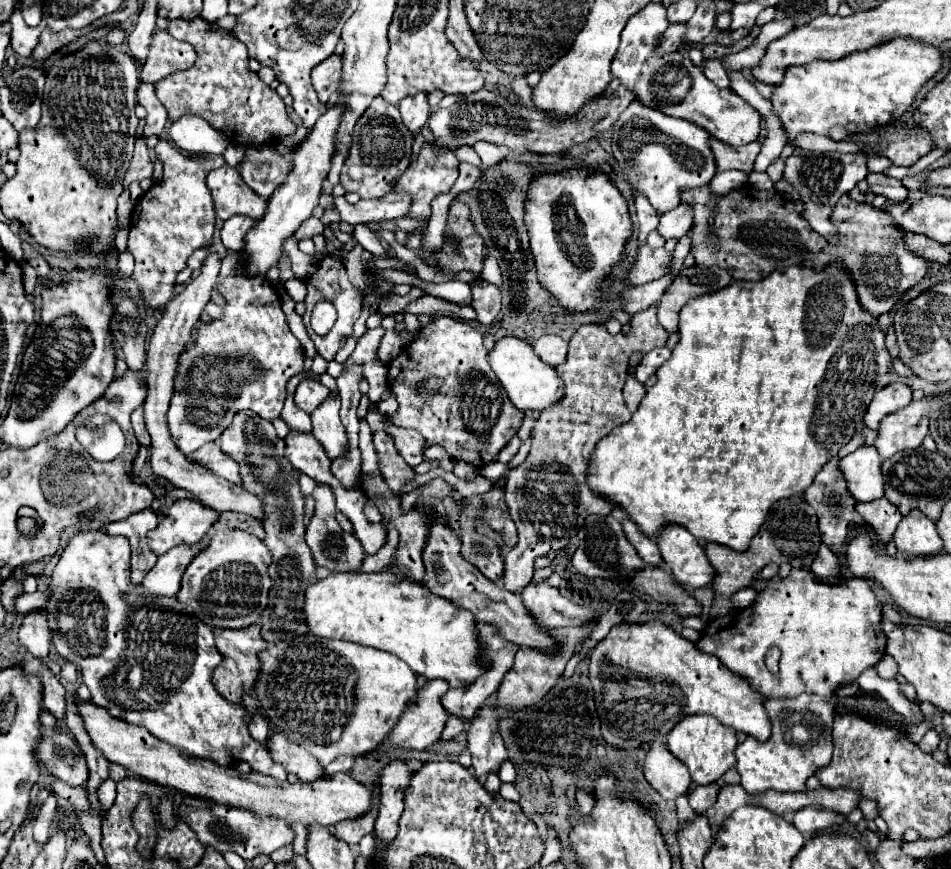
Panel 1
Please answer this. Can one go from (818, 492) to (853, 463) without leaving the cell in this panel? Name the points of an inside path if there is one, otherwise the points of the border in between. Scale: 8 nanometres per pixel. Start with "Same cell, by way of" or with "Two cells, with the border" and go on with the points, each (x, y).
Two cells, with the border (857, 501), (848, 492), (846, 481), (839, 471), (839, 463), (844, 456), (855, 452), (860, 446), (865, 445)

